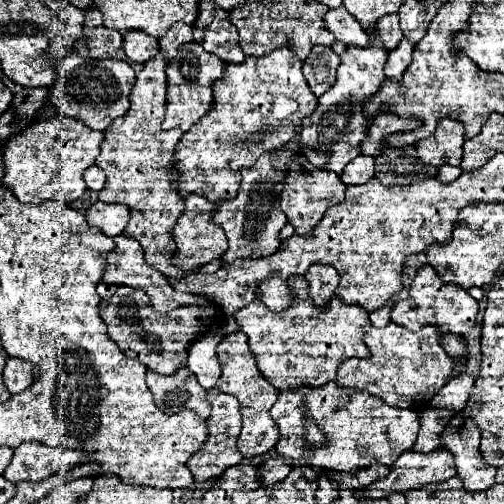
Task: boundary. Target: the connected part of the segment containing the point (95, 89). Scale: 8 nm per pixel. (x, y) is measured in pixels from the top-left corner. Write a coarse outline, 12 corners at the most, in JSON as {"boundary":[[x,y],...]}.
{"boundary":[[73,53],[49,89],[65,117],[105,131],[129,111],[127,61]]}

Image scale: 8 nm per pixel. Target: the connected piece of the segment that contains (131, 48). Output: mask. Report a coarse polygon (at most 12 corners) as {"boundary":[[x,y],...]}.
{"boundary":[[141,31],[123,33],[129,61],[147,63],[159,41]]}

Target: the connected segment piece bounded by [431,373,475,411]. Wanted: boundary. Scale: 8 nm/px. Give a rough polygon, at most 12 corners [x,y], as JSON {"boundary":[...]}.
{"boundary":[[469,373],[451,379],[431,405],[461,411],[475,379]]}

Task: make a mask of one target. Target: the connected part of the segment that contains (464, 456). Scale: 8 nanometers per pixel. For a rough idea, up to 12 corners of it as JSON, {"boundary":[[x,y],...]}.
{"boundary":[[457,413],[441,435],[467,491],[495,483],[479,453],[481,433]]}

